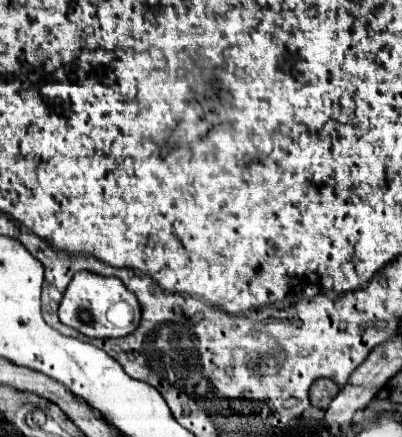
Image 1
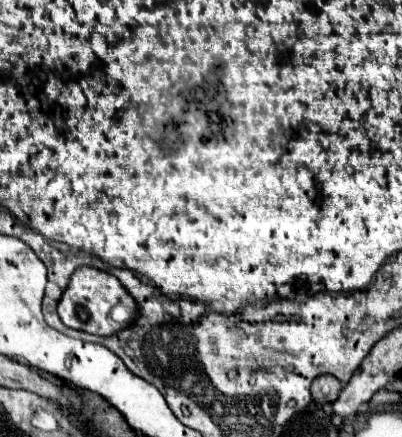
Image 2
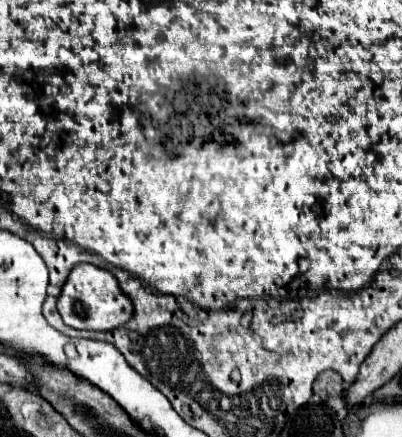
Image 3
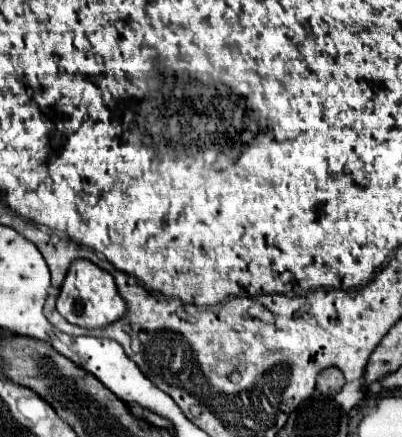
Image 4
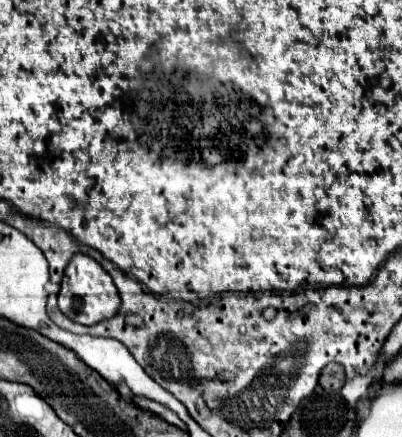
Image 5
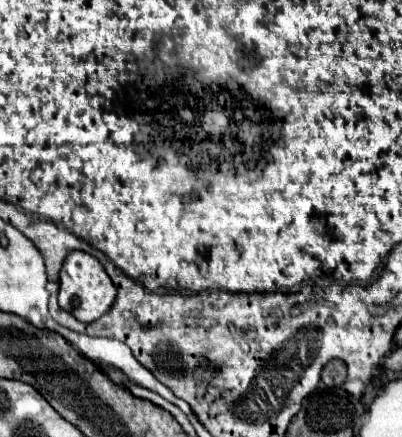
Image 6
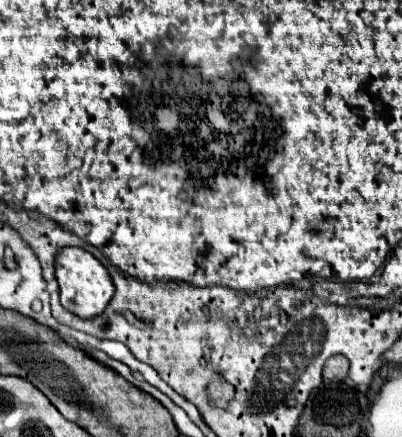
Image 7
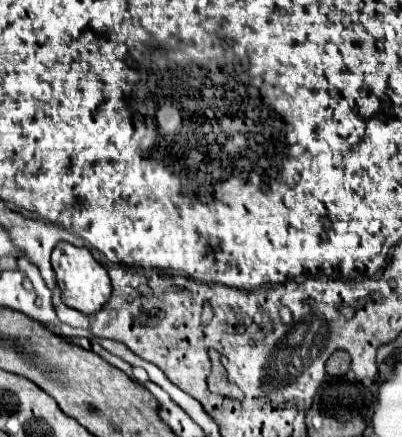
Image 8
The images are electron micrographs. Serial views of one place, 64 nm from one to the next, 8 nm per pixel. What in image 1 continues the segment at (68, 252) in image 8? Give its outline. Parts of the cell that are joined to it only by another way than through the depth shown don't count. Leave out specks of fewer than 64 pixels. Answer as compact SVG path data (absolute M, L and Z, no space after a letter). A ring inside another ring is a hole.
M78 272L72 282L68 284L64 298L60 302L60 310L58 316L66 326L76 328L78 332L82 332L84 336L90 338L120 338L126 336L130 332L136 330L136 326L128 326L128 328L114 328L114 324L110 324L106 320L106 310L118 302L118 300L126 300L132 308L134 308L134 316L136 316L136 326L140 320L140 304L136 300L136 296L122 284L122 280L114 278L114 276L98 276L92 272Z

